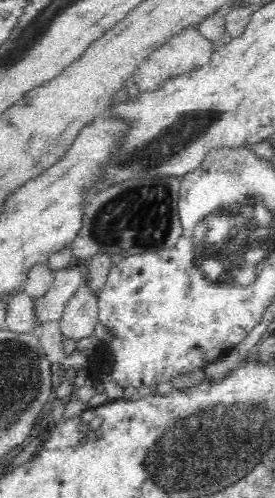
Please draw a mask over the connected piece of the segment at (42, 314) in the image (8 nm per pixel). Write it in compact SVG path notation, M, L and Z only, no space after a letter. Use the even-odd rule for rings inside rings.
M74 264L55 272L52 286L40 297L32 298L32 312L39 327L46 322L59 321L65 306L85 282L82 272Z

